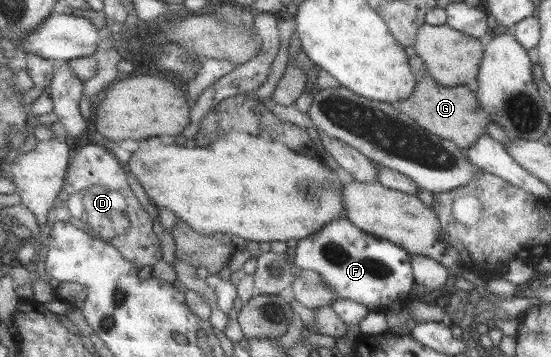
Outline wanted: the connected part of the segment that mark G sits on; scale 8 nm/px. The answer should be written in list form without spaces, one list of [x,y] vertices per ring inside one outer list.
[[[413,55],[408,57],[408,64],[415,77],[415,86],[409,94],[409,98],[401,102],[393,102],[392,106],[409,117],[419,127],[429,131],[431,135],[451,141],[462,150],[475,143],[475,139],[483,134],[483,127],[491,123],[488,113],[481,109],[476,100],[474,91],[469,90],[465,84],[447,87],[435,83],[435,80],[427,71],[421,57]]]

